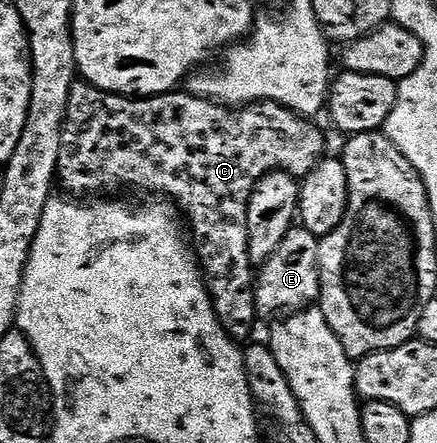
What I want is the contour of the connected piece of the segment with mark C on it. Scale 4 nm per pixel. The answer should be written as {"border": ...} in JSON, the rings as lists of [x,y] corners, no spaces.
{"border":[[[80,79],[70,91],[60,144],[58,181],[72,193],[100,193],[103,189],[129,185],[132,189],[153,189],[180,201],[179,208],[188,209],[192,225],[200,236],[198,264],[212,294],[218,319],[225,329],[237,331],[255,319],[256,305],[258,309],[254,266],[248,254],[248,204],[252,192],[268,173],[282,172],[304,179],[315,171],[325,156],[324,137],[312,124],[299,113],[292,113],[275,103],[257,103],[233,111],[215,101],[194,97],[187,91],[133,99],[121,97],[119,93],[103,93]]]}

